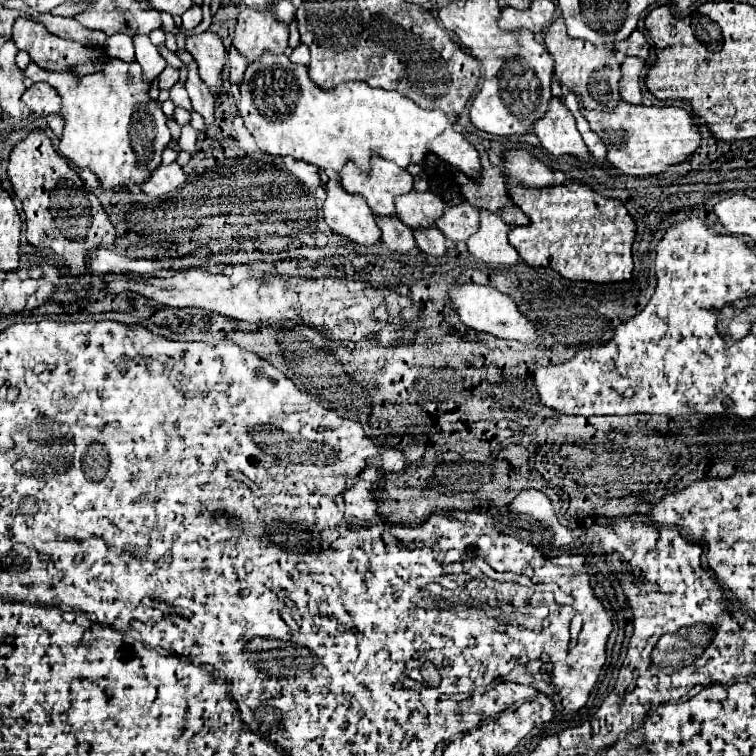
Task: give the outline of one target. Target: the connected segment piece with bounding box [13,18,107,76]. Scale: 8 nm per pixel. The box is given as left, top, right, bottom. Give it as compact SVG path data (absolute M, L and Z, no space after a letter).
M19 18L13 26L13 42L19 50L27 52L31 56L31 60L41 66L43 70L53 70L53 72L61 72L61 70L69 70L77 76L83 74L93 74L93 72L101 72L103 64L107 62L107 54L103 48L97 46L85 46L73 40L63 40L55 34L51 34L41 22L33 22L27 18Z

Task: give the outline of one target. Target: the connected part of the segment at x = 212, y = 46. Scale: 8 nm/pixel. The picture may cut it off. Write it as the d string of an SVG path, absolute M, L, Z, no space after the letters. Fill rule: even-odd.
M203 32L187 38L187 52L199 66L201 80L209 86L213 96L223 92L221 70L225 66L225 46L215 32Z

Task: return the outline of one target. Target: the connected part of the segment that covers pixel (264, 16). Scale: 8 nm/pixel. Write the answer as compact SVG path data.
M241 8L237 16L233 46L249 62L259 60L265 52L285 52L287 40L289 28L281 26L281 22L277 22L273 14L269 14L269 10L259 12L251 8Z

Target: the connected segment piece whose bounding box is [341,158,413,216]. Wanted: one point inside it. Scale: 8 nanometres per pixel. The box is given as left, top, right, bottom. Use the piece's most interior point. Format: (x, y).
(387, 180)

